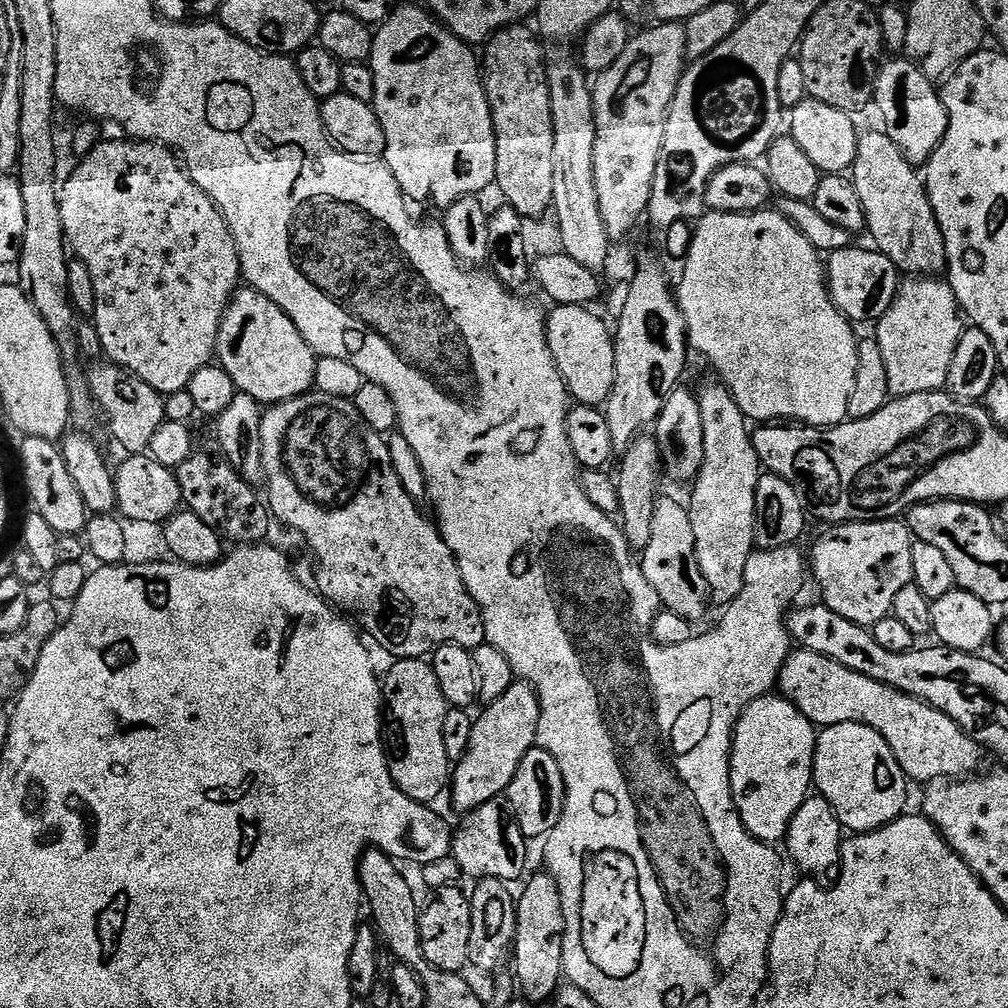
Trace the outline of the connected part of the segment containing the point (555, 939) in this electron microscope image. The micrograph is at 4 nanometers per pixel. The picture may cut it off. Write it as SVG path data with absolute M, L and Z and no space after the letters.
M540 870L528 880L528 885L518 892L516 903L516 938L510 960L516 963L514 980L524 993L529 1005L551 1001L562 984L564 976L564 935L566 918L562 914L562 898L554 878Z

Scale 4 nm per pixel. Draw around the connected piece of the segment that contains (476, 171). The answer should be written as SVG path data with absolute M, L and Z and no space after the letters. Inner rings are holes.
M401 3L372 37L371 66L374 74L372 104L386 134L383 161L394 174L409 201L437 204L447 210L454 202L475 196L496 182L496 135L488 95L484 89L482 64L471 47L444 27L423 7Z

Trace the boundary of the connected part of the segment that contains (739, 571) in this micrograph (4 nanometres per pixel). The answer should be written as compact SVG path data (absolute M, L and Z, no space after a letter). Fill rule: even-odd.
M724 383L708 384L698 392L700 413L702 414L702 434L704 435L704 457L692 488L692 501L686 507L690 514L690 526L694 526L694 546L698 554L698 564L706 578L711 601L719 606L727 606L740 596L744 585L746 562L754 550L754 522L756 521L756 495L762 475L762 465L754 450L750 421L738 402L730 394Z

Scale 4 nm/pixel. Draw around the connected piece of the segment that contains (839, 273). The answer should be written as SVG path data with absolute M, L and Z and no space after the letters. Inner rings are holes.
M849 246L831 253L826 260L828 292L832 295L834 306L838 306L840 313L856 326L861 326L867 320L880 321L886 310L890 310L902 283L902 274L894 262L890 262L890 258L881 252L868 248Z

